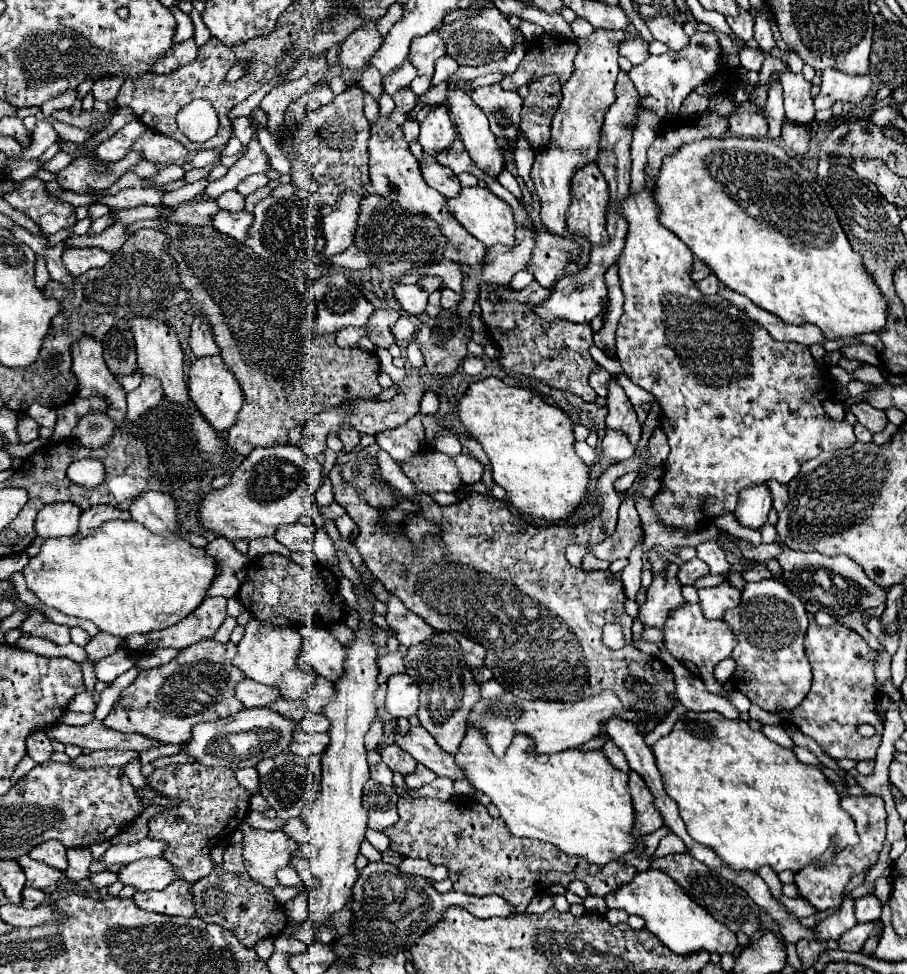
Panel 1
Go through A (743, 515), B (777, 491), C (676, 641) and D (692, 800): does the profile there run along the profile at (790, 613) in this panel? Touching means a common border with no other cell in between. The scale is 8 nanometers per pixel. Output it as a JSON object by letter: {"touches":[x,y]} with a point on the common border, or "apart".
{"A":"apart","B":"apart","C":{"touches":[732,633]},"D":"apart"}

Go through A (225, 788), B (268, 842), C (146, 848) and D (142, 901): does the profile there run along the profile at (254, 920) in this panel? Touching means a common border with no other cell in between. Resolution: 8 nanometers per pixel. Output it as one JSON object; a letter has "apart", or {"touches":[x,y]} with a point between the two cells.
{"A":{"touches":[204,876]},"B":{"touches":[248,872]},"C":"apart","D":{"touches":[191,899]}}

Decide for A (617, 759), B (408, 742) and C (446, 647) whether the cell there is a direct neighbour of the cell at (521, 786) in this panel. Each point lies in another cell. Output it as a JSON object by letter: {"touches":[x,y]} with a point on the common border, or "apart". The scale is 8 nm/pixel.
{"A":{"touches":[612,763]},"B":{"touches":[459,766]},"C":{"touches":[460,740]}}

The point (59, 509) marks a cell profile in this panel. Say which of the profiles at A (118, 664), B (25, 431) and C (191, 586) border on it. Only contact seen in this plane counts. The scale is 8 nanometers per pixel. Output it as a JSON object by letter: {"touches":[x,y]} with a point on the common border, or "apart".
{"A":"apart","B":"apart","C":{"touches":[60,536]}}

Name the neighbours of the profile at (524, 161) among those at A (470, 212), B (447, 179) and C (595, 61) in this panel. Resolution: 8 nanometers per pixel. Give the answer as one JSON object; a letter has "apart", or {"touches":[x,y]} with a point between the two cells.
{"A":"apart","B":"apart","C":{"touches":[532,179]}}

